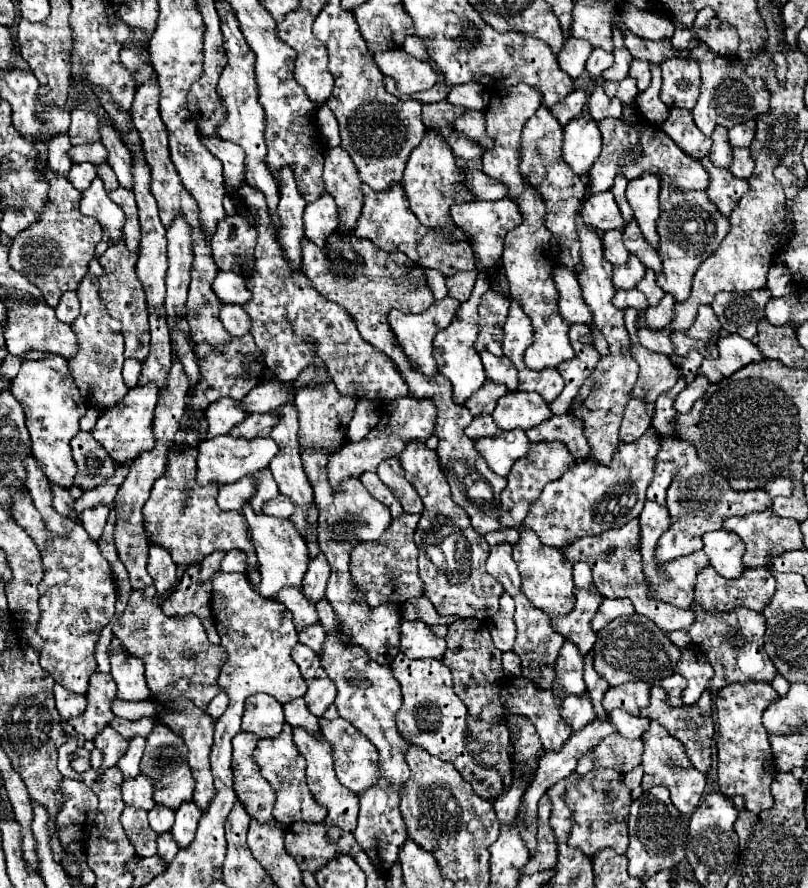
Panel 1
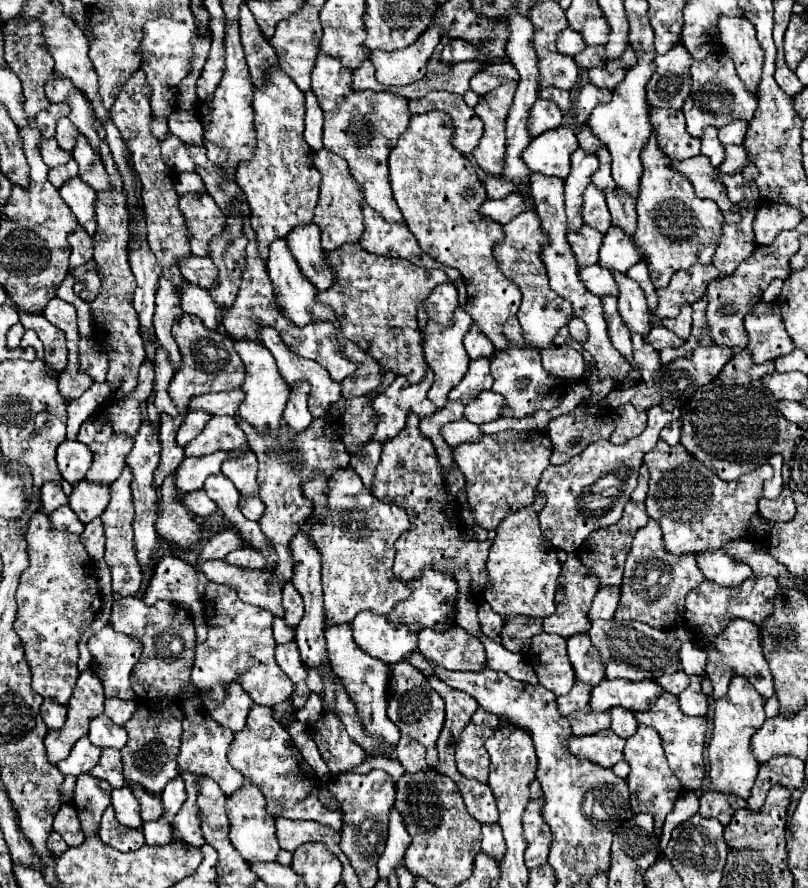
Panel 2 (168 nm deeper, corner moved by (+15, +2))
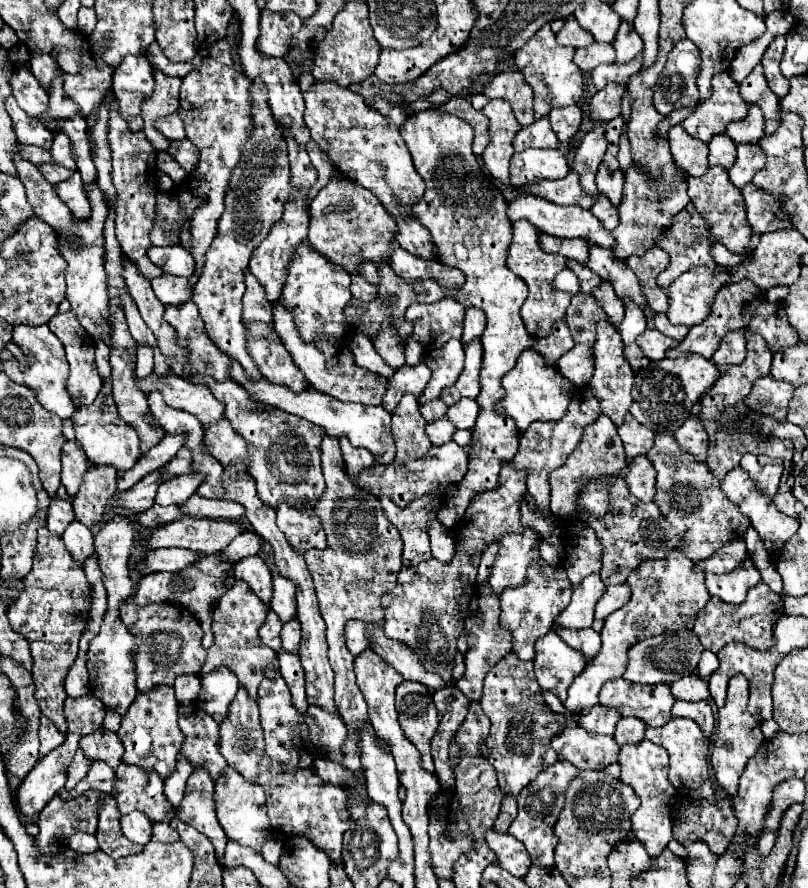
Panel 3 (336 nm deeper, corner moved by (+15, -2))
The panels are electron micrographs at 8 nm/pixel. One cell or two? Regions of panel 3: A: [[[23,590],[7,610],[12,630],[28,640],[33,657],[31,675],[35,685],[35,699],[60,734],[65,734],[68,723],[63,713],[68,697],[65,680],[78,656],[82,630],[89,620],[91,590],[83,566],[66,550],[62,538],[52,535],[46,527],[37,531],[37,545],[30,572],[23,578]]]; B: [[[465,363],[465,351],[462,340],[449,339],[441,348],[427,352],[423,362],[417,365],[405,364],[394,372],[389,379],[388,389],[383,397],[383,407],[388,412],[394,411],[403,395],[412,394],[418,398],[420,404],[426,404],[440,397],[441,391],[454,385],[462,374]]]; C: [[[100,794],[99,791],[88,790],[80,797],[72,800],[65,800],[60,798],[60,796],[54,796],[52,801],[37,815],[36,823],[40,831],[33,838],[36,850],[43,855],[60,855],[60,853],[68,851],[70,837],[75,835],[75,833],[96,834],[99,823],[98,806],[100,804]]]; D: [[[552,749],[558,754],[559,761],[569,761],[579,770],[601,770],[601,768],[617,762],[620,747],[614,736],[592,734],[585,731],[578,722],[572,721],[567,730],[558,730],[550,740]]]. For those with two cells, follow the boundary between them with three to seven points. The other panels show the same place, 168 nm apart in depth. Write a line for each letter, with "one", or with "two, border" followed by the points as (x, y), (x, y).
A: one
B: two, border (423, 362), (429, 369), (430, 377), (419, 398)
C: one
D: one

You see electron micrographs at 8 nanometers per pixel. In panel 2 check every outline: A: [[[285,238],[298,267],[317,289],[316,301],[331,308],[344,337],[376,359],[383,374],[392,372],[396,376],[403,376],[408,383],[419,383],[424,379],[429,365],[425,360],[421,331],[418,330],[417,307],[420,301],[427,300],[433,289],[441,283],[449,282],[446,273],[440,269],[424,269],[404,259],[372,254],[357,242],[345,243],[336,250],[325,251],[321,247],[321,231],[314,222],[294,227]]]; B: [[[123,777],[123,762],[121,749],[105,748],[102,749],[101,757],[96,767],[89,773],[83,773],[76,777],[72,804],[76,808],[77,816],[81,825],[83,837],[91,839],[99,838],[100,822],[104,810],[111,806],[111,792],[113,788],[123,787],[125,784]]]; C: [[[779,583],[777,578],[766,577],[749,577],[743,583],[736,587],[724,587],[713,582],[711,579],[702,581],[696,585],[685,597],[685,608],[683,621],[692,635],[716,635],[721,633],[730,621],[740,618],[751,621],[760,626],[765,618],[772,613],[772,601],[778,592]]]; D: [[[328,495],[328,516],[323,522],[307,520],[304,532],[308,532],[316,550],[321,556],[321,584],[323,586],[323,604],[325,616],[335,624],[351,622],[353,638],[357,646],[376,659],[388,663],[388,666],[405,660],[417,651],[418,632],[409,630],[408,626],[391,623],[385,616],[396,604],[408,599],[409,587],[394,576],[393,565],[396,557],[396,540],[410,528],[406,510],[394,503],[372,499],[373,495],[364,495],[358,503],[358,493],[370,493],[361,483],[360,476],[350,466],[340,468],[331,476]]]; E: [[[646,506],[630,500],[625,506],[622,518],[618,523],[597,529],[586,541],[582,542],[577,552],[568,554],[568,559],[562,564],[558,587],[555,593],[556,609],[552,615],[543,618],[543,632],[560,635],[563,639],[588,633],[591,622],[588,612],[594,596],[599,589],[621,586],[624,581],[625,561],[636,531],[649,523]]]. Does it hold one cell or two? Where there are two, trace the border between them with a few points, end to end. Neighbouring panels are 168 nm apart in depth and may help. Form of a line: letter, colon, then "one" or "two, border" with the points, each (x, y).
A: two, border (324, 250), (324, 263), (332, 272), (334, 281), (326, 289), (317, 290)
B: two, border (88, 774), (102, 778), (113, 787)
C: one
D: two, border (384, 616), (373, 610), (366, 609), (361, 610), (350, 621)
E: two, border (577, 552), (577, 558), (596, 577), (600, 588)

